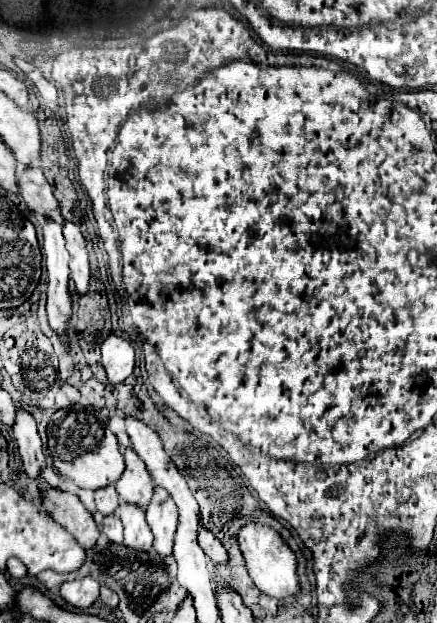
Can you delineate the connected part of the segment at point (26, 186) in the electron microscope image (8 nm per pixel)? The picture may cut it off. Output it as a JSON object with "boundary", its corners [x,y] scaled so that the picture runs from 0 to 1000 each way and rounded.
{"boundary":[[[55,268],[41,274],[41,303],[55,326],[92,345],[119,348],[128,358],[146,358],[133,323],[119,313],[119,300],[96,281],[92,268]]]}

